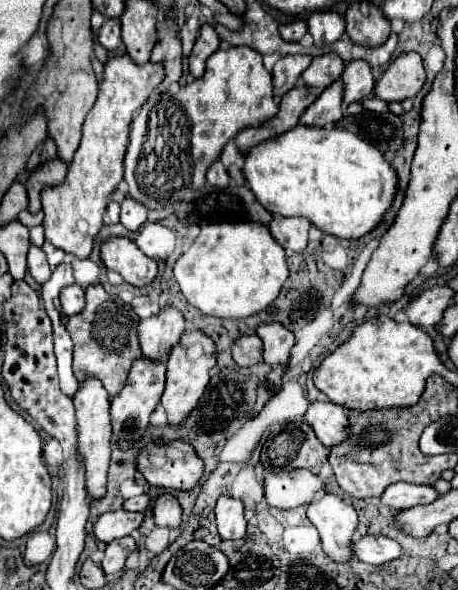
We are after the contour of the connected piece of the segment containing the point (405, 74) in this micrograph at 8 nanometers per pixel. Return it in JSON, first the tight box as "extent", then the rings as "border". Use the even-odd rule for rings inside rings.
{"extent":[375,51,425,103],"border":[[[413,51],[401,53],[375,85],[375,95],[387,103],[413,99],[423,89],[425,79],[421,57]]]}

